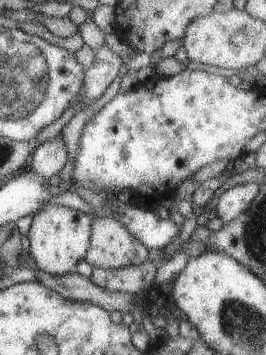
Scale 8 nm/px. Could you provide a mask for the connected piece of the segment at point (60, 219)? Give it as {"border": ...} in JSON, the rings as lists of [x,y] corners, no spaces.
{"border":[[[45,205],[35,212],[26,234],[28,254],[32,256],[35,266],[57,276],[74,271],[79,260],[84,258],[89,244],[91,219],[82,211],[62,205]]]}

